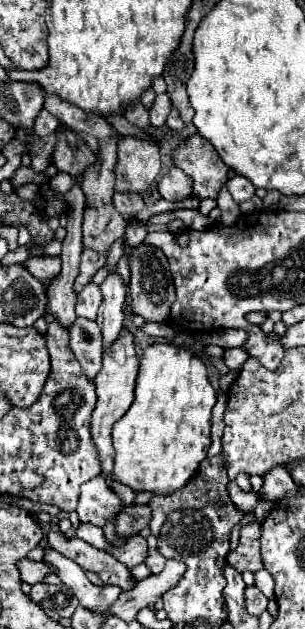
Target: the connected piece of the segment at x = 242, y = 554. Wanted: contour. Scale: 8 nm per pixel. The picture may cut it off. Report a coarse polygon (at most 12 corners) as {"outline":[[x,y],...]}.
{"outline":[[259,521],[243,527],[227,563],[239,573],[263,569]]}

